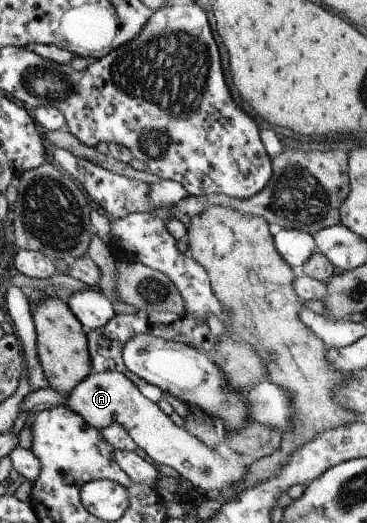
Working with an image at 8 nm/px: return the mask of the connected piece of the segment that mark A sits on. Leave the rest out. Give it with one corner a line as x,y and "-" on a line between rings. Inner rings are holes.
117,371
91,372
68,394
58,393
49,386
31,391
29,395
25,395
25,403
21,403
20,413
44,411
55,405
69,407
87,425
97,430
117,423
133,439
134,446
144,451
145,456
156,464
175,470
189,488
197,487
206,495
218,494
229,489
232,483
241,481
249,469
249,465
239,461
239,455
236,452
227,457
221,456
218,451
211,451
209,447
205,447
184,428
174,425
157,404
145,399
137,387
125,375

